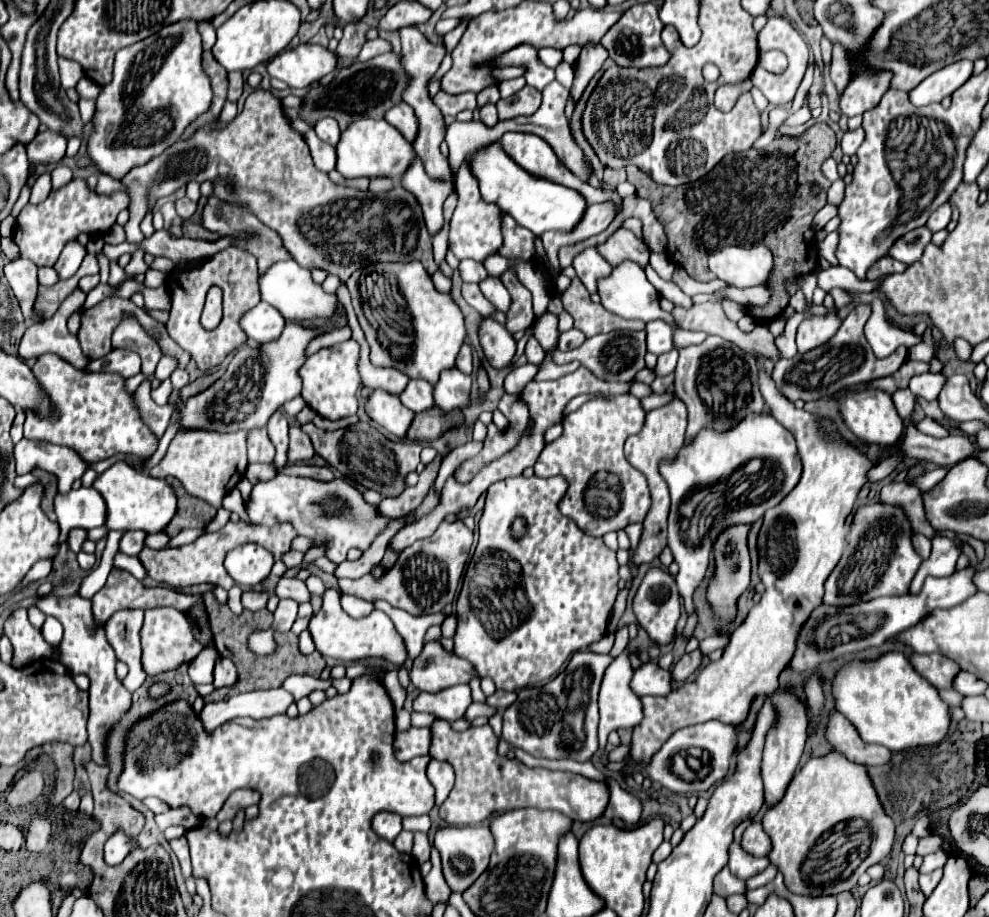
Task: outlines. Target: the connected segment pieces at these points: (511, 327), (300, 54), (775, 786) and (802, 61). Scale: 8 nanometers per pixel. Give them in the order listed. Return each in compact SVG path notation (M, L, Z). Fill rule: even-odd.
M507 269L501 275L503 285L511 295L511 307L505 313L505 329L511 333L525 331L533 325L533 305L531 305L531 291L519 281L515 269Z
M305 43L287 49L271 59L267 65L267 73L273 79L285 81L289 87L307 89L315 81L323 79L327 73L333 73L337 69L337 61L337 53L321 45Z
M789 689L783 695L771 697L771 703L777 709L777 725L767 733L763 765L761 765L761 775L763 775L763 783L765 783L765 803L769 805L769 809L775 807L783 799L783 795L799 767L803 747L807 741L807 715L805 715L805 707L803 707L799 695L793 689Z
M771 15L757 39L760 53L764 52L764 47L769 47L769 49L781 49L787 55L789 59L787 73L793 79L793 83L803 79L805 69L807 69L809 49L807 49L805 39L793 29L789 21L785 21L783 17Z

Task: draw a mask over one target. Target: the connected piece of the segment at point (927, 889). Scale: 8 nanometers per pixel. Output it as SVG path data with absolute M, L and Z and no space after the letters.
M937 869L937 871L929 873L929 875L921 875L921 877L919 877L919 883L921 883L921 891L925 893L925 897L933 893L933 889L937 887L937 883L939 883L939 881L941 881L941 869Z

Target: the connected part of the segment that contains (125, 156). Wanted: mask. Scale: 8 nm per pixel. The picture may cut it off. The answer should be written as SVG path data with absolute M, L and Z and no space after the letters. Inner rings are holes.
M185 19L163 27L159 33L133 43L117 53L117 75L113 71L113 81L101 89L97 97L97 113L93 117L95 133L87 139L87 153L95 159L97 167L111 175L113 179L121 179L133 167L149 163L149 159L161 155L167 147L177 143L183 131L205 111L209 111L213 101L213 89L209 75L203 71L203 45L199 23L195 19Z

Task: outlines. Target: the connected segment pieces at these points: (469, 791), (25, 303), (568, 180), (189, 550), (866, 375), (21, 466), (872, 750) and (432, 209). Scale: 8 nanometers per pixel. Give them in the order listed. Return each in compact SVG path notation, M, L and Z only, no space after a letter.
M436 719L430 729L429 756L439 761L449 761L457 775L455 789L439 807L439 817L447 825L479 825L495 813L521 807L555 809L573 821L593 821L605 811L609 791L603 783L589 781L575 773L551 771L543 767L531 769L517 759L501 757L497 753L499 741L495 741L495 733L489 723L483 727L470 726L463 733L455 733L450 722Z
M17 259L5 265L5 277L21 305L21 311L25 315L27 325L37 323L33 317L33 303L37 297L37 267L29 263L27 259Z
M511 131L511 133L505 133L499 143L501 143L501 147L505 149L505 153L507 153L521 169L529 171L531 175L537 175L537 177L541 177L541 179L549 179L549 181L553 181L553 183L561 183L561 185L565 185L565 187L569 187L569 189L579 191L589 205L593 205L593 203L603 203L603 201L611 201L617 205L617 215L621 212L622 198L619 197L616 192L613 193L609 190L595 189L595 187L591 185L581 183L579 177L575 177L565 165L559 163L557 155L555 155L555 151L549 147L549 143L545 143L543 139L537 139L537 135L513 133L513 131Z
M229 521L221 531L205 533L189 545L165 547L165 549L143 547L143 551L139 553L139 561L143 563L143 567L147 571L147 577L151 577L153 581L157 581L159 585L165 585L165 587L181 589L181 587L199 585L199 583L211 583L211 585L219 585L223 589L231 589L235 585L235 581L223 567L223 559L231 549L235 549L239 545L245 545L245 543L259 543L265 549L271 549L273 555L281 555L281 553L289 551L291 541L295 537L297 535L295 535L295 531L289 523L275 525L275 527L259 527L259 525L249 525L245 521L239 521L239 523Z
M859 303L849 313L849 317L841 323L839 331L835 333L835 337L831 341L827 341L825 345L821 345L805 355L799 353L793 359L779 359L773 369L773 381L775 381L777 389L789 401L797 401L797 399L815 401L815 399L829 397L845 387L865 385L873 379L893 375L903 365L907 347L899 347L891 357L885 357L885 359L873 357L873 351L871 351L871 347L865 339L865 333L863 333L863 325L869 319L869 315L871 315L871 307Z
M21 439L15 445L15 461L17 461L17 473L25 475L35 465L55 473L59 477L59 491L65 495L65 491L71 491L71 485L83 477L83 473L89 469L89 463L73 451L73 447L65 445L53 445L37 439Z
M831 713L827 723L827 739L835 751L841 751L847 759L861 765L881 765L891 759L891 751L887 747L865 743L857 729L841 713Z
M415 159L401 177L401 185L409 193L417 195L429 233L439 233L439 229L443 227L443 203L453 193L453 183L437 183L429 179L421 161Z

